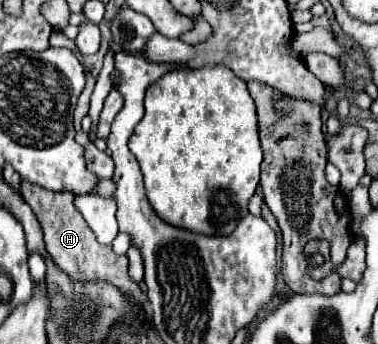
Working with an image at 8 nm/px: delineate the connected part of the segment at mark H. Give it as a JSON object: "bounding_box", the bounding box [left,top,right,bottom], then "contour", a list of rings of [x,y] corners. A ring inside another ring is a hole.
{"bounding_box":[20,180,144,304],"contour":[[[26,180],[20,182],[20,194],[30,204],[32,212],[36,214],[42,232],[46,250],[50,252],[52,260],[68,272],[74,280],[108,280],[114,286],[118,286],[122,292],[126,292],[128,298],[134,298],[138,304],[144,302],[144,296],[140,292],[140,286],[128,276],[128,258],[114,254],[110,246],[104,246],[96,240],[94,232],[86,224],[80,210],[74,206],[76,194],[74,192],[54,192],[46,188],[38,188]]]}

